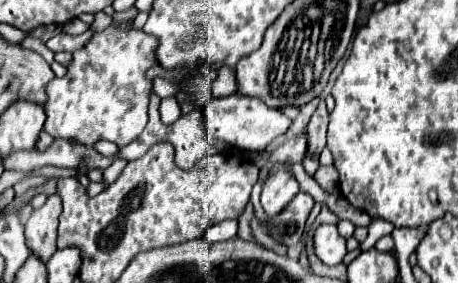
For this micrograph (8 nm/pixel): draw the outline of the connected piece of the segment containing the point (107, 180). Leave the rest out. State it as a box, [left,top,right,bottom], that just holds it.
[102,159,126,189]

